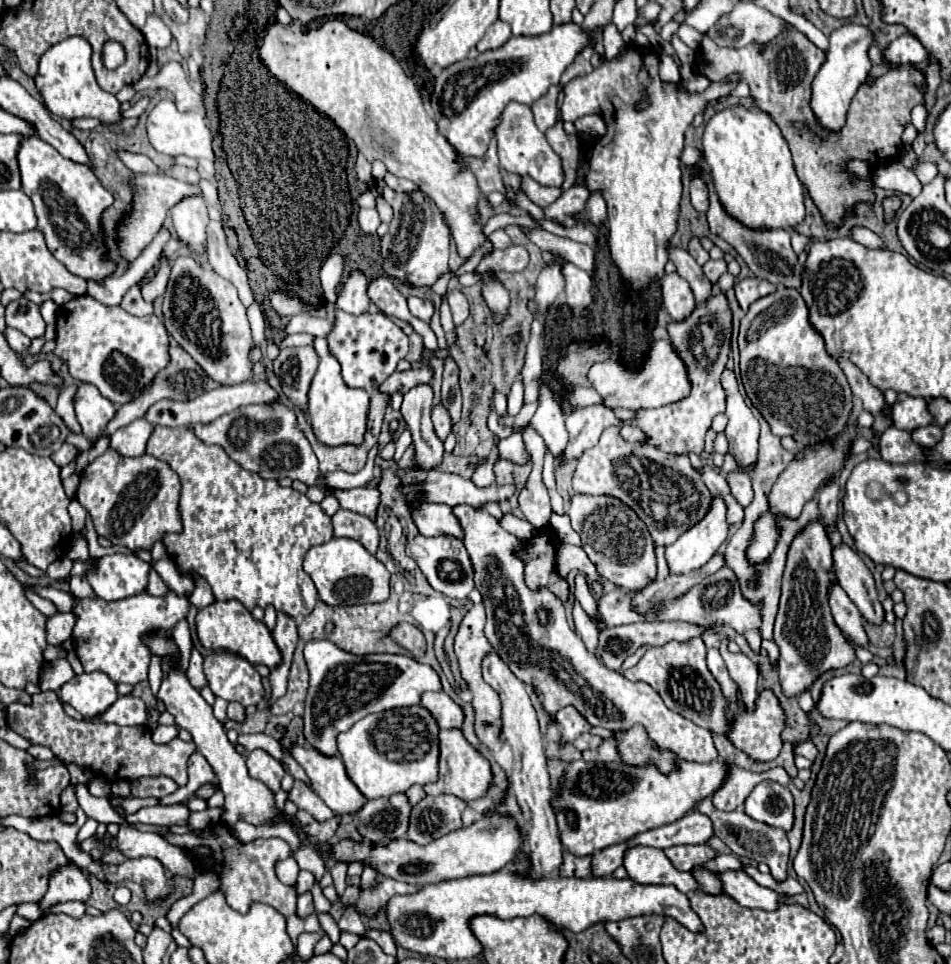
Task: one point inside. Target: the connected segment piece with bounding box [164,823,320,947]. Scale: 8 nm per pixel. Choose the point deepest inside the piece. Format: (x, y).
(247, 871)

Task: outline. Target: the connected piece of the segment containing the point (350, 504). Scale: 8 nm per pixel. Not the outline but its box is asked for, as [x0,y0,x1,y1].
[328,487,378,519]

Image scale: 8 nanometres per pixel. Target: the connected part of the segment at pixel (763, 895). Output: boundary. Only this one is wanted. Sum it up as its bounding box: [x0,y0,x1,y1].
[718,871,780,909]

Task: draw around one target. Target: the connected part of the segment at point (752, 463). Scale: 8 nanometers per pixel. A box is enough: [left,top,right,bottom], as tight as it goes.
[722,369,758,469]

